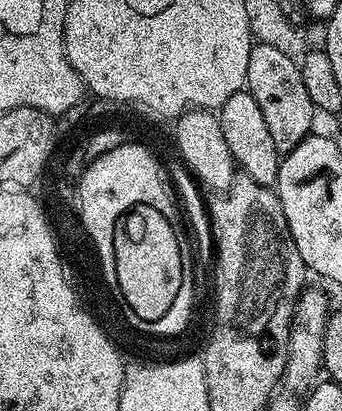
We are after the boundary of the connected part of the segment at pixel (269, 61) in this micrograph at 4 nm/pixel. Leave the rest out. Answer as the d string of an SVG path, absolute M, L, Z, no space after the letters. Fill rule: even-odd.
M253 44L246 89L254 95L254 99L258 99L258 107L262 107L266 127L270 127L274 147L282 155L298 147L304 137L313 132L312 120L318 117L318 110L306 92L306 83L302 83L300 67L295 56L283 53L278 47Z

